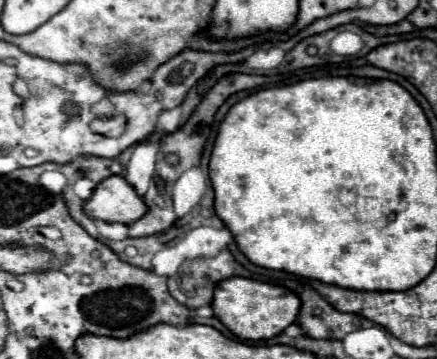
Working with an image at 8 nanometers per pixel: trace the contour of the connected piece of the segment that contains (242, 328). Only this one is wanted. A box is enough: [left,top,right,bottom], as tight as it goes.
[212,277,302,341]

